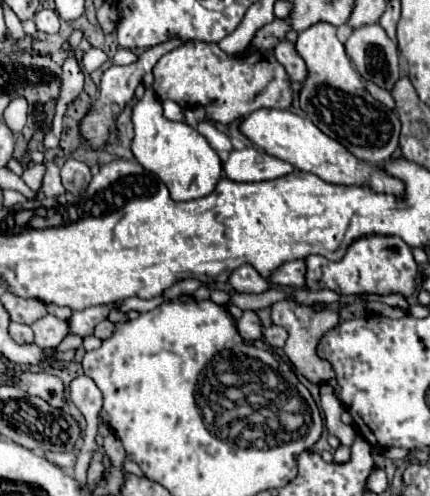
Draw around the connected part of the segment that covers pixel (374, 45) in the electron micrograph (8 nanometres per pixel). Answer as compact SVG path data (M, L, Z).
M378 23L356 29L344 47L364 81L372 81L386 91L394 89L402 75L398 49Z

